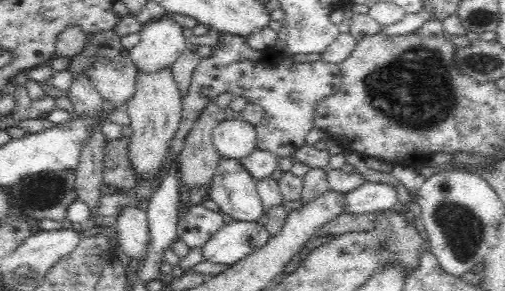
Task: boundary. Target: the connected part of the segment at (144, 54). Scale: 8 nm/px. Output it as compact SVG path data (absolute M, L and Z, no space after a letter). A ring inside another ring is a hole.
M174 16L148 21L140 30L140 42L129 50L136 70L156 71L172 64L187 50L184 26Z

